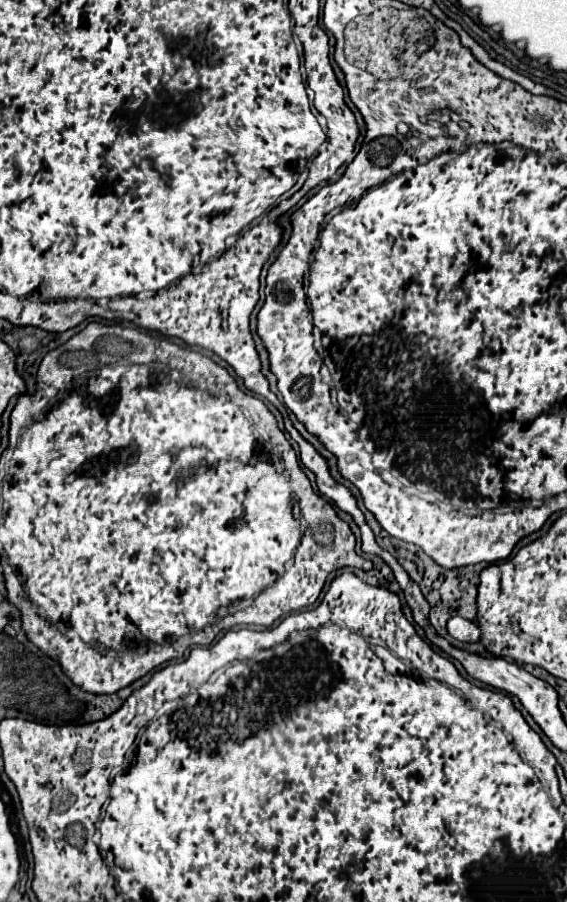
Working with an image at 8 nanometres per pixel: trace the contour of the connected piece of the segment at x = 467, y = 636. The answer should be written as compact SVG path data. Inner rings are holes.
M460 616L448 620L448 634L458 642L478 642L480 638L478 626L474 626L474 622Z

